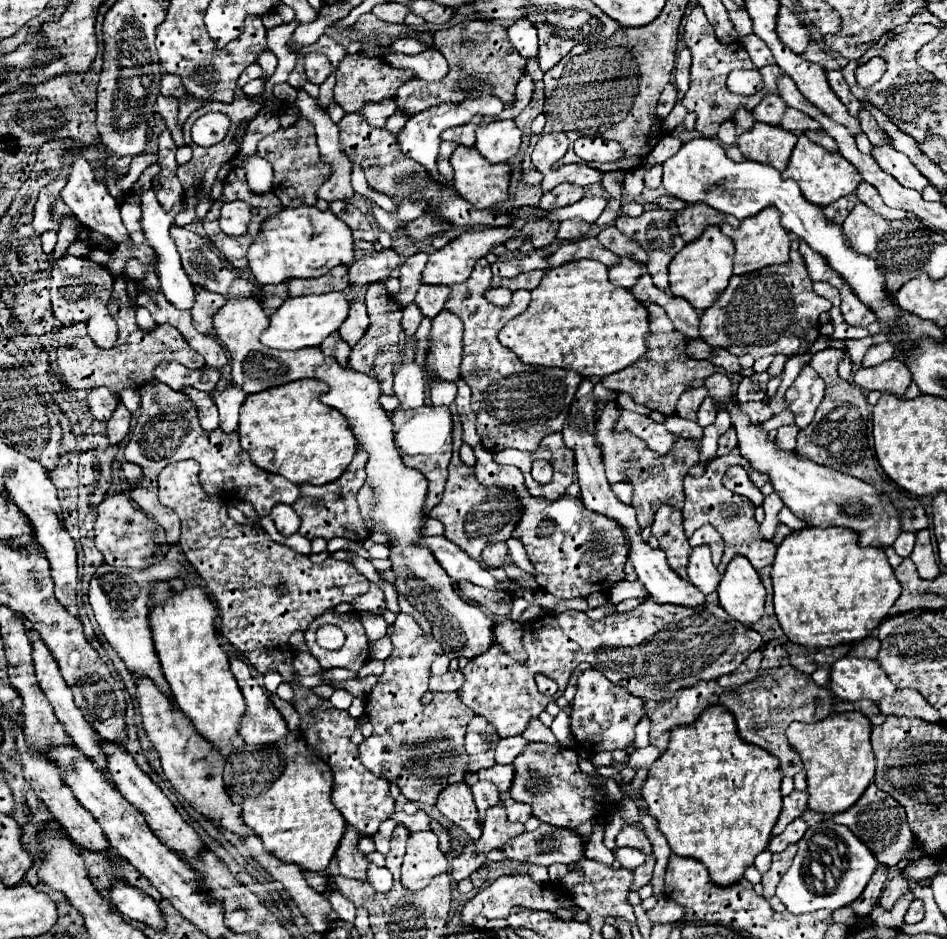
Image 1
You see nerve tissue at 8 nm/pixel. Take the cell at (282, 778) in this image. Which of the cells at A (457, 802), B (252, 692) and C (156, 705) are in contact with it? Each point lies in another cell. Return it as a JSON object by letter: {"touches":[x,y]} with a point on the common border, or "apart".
{"A":"apart","B":{"touches":[267,743]},"C":{"touches":[233,801]}}

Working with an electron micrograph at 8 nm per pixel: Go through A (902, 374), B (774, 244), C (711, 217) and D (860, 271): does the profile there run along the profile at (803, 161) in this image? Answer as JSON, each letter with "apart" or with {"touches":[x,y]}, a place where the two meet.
{"A":"apart","B":"apart","C":"apart","D":{"touches":[800,190]}}

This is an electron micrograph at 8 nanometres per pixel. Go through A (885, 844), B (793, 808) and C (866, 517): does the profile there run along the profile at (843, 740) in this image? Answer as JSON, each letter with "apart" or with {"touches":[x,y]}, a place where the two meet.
{"A":{"touches":[854,802]},"B":{"touches":[807,798]},"C":"apart"}

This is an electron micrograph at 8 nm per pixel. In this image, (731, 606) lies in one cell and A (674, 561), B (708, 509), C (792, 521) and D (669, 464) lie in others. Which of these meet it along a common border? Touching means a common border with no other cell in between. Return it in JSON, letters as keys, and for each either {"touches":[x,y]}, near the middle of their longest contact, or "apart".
{"A":"apart","B":{"touches":[748,561]},"C":"apart","D":"apart"}

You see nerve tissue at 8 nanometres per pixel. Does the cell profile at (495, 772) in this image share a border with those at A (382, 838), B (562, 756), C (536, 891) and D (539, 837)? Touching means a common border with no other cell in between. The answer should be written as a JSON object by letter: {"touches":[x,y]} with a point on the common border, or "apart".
{"A":"apart","B":{"touches":[512,776]},"C":"apart","D":"apart"}

